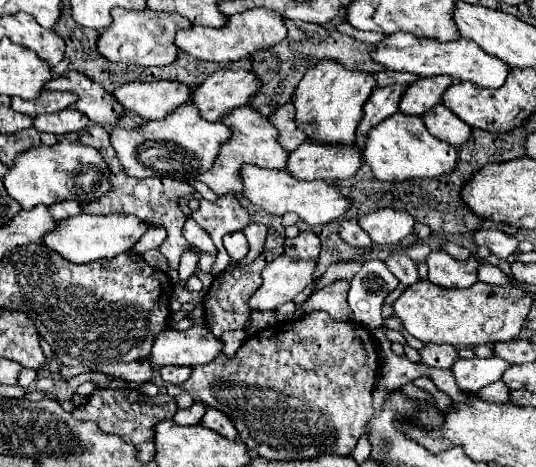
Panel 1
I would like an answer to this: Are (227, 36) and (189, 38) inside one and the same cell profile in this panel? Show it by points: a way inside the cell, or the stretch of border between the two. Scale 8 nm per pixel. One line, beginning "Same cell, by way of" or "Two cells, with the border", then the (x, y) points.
Same cell, by way of (208, 43)

